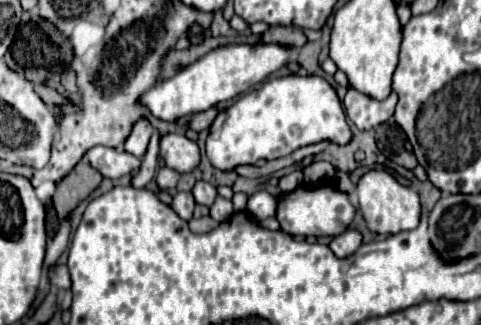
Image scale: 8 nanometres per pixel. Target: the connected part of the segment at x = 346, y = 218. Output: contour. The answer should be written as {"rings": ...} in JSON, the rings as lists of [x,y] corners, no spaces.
{"rings":[[[299,186],[297,190],[283,194],[277,206],[277,220],[281,230],[291,236],[337,236],[351,224],[355,216],[355,206],[349,202],[347,194],[337,190],[335,186],[319,186],[319,188],[305,188]]]}

